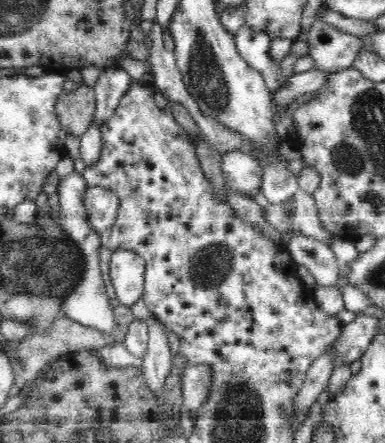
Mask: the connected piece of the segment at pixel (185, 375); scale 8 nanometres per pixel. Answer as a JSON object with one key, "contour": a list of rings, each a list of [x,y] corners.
{"contour":[[[186,363],[182,367],[182,402],[192,412],[192,419],[196,422],[199,412],[208,395],[212,368],[207,365],[194,365]]]}

